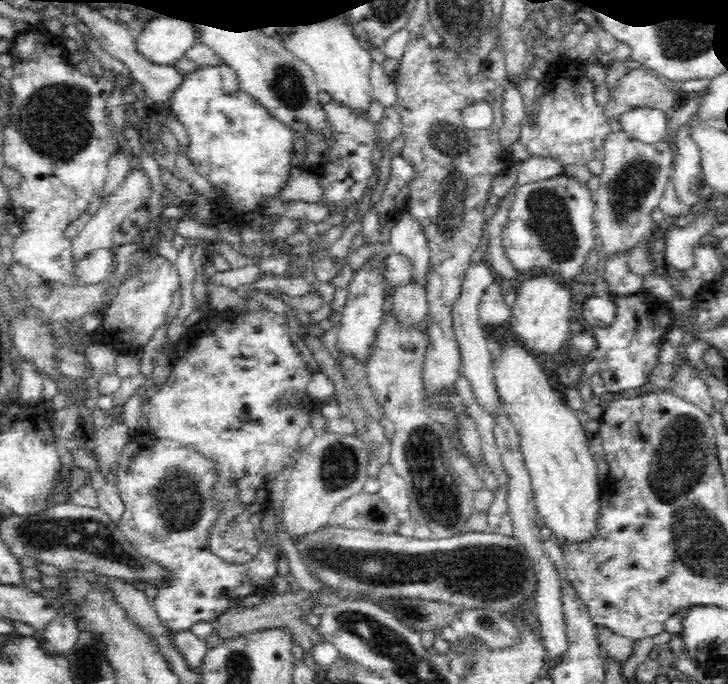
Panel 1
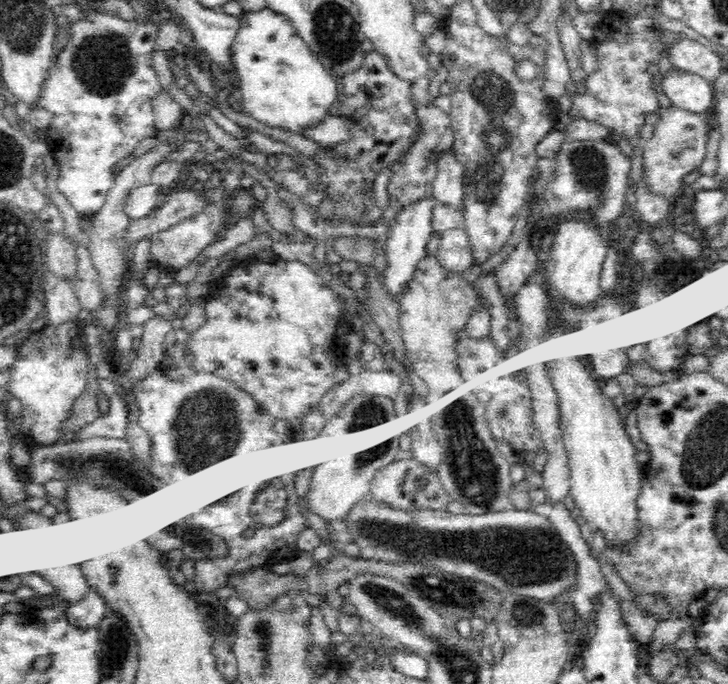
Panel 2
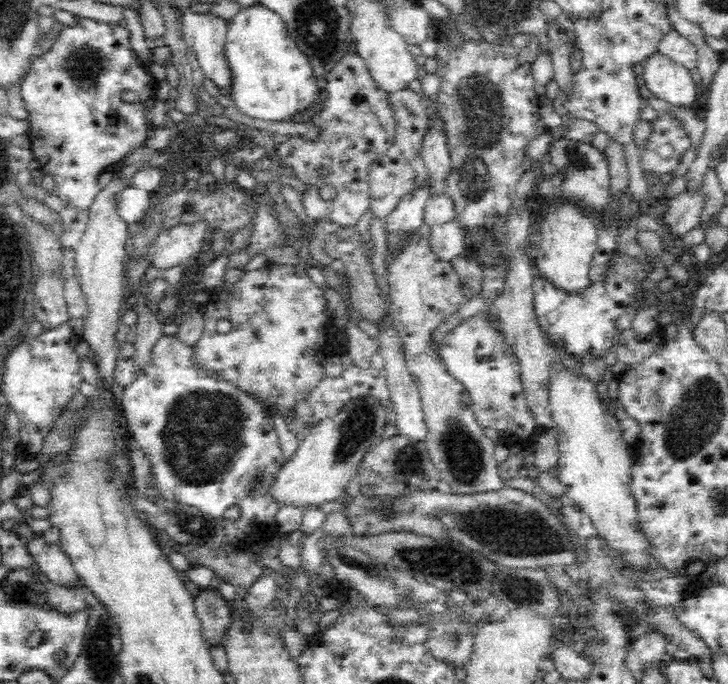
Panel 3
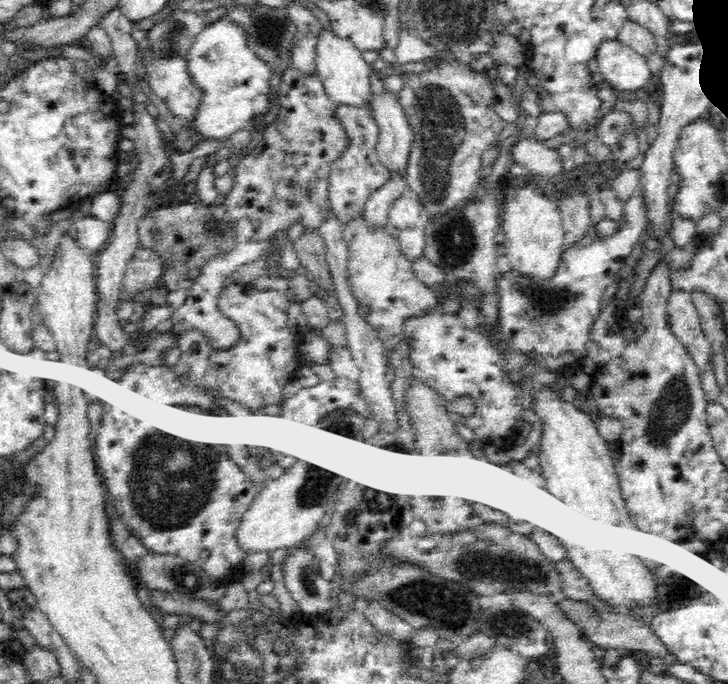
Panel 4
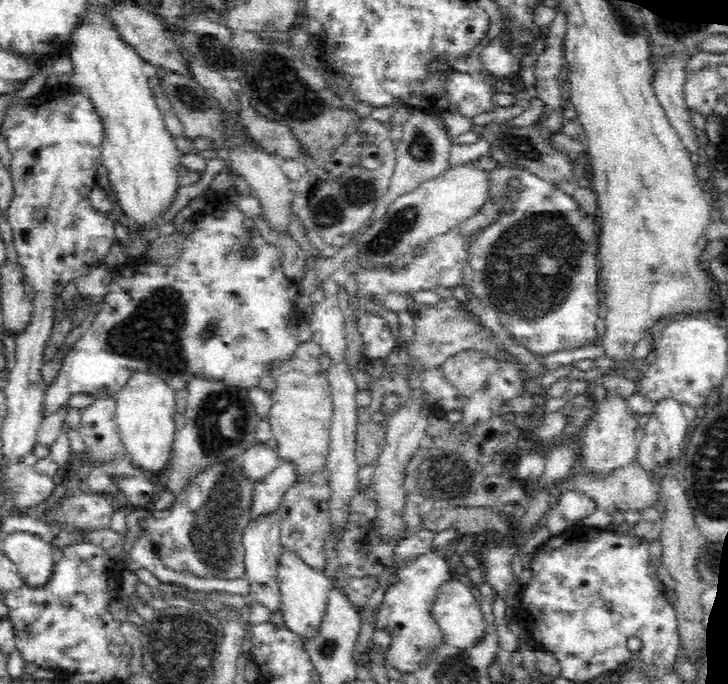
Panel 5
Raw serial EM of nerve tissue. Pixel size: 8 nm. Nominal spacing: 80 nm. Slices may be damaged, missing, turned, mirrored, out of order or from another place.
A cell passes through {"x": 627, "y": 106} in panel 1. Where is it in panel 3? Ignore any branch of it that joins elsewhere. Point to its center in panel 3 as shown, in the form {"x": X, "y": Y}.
{"x": 674, "y": 47}

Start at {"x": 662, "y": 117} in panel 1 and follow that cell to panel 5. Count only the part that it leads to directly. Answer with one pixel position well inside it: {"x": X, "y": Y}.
{"x": 32, "y": 555}

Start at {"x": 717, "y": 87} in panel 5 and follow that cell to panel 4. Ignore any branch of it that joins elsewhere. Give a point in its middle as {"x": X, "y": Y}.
{"x": 43, "y": 666}

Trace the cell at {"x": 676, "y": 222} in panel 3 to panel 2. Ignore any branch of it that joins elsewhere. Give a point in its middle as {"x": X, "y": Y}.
{"x": 710, "y": 207}

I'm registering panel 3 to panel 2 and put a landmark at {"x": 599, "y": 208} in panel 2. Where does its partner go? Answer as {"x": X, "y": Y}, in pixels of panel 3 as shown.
{"x": 588, "y": 207}

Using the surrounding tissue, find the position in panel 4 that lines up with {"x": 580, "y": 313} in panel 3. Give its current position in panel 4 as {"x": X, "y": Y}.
{"x": 551, "y": 310}

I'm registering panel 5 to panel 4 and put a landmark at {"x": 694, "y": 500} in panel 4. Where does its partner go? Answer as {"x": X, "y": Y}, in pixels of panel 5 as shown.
{"x": 36, "y": 120}

